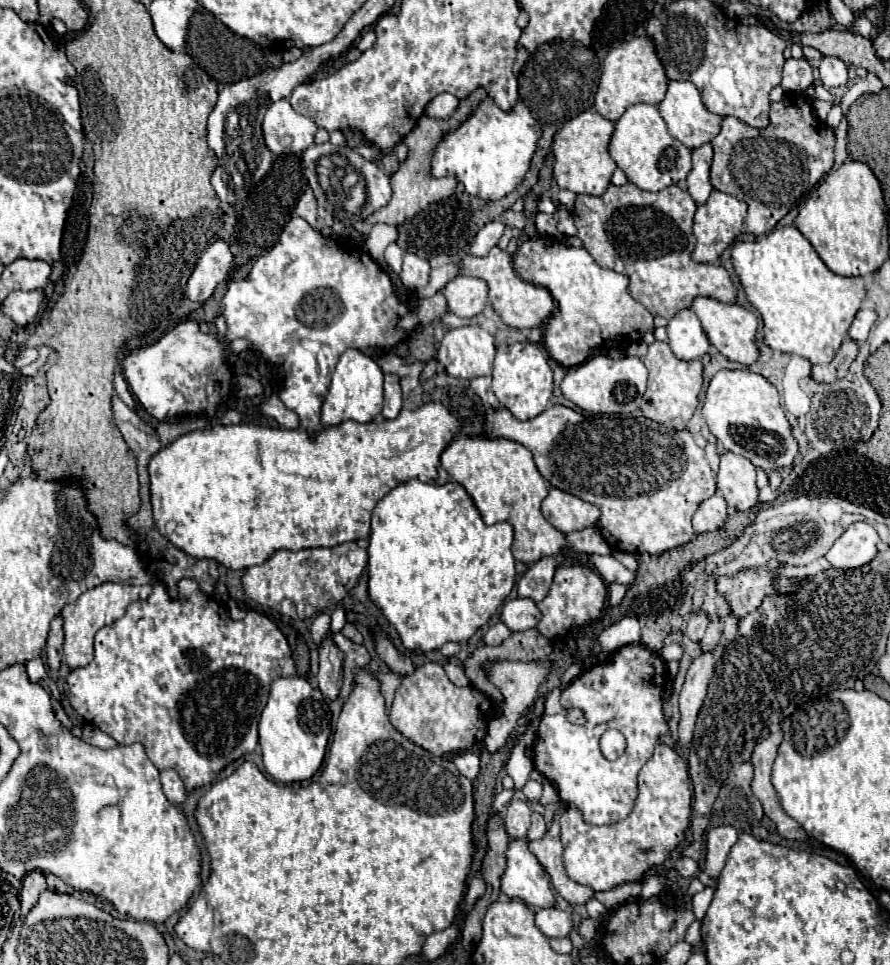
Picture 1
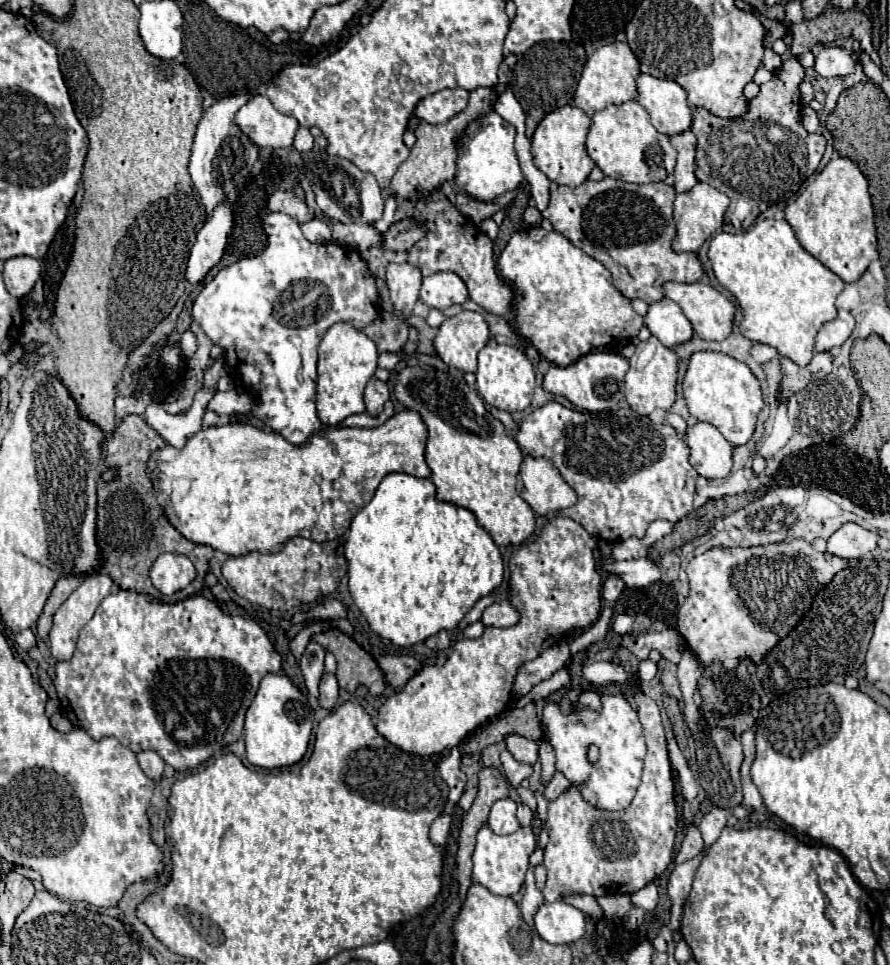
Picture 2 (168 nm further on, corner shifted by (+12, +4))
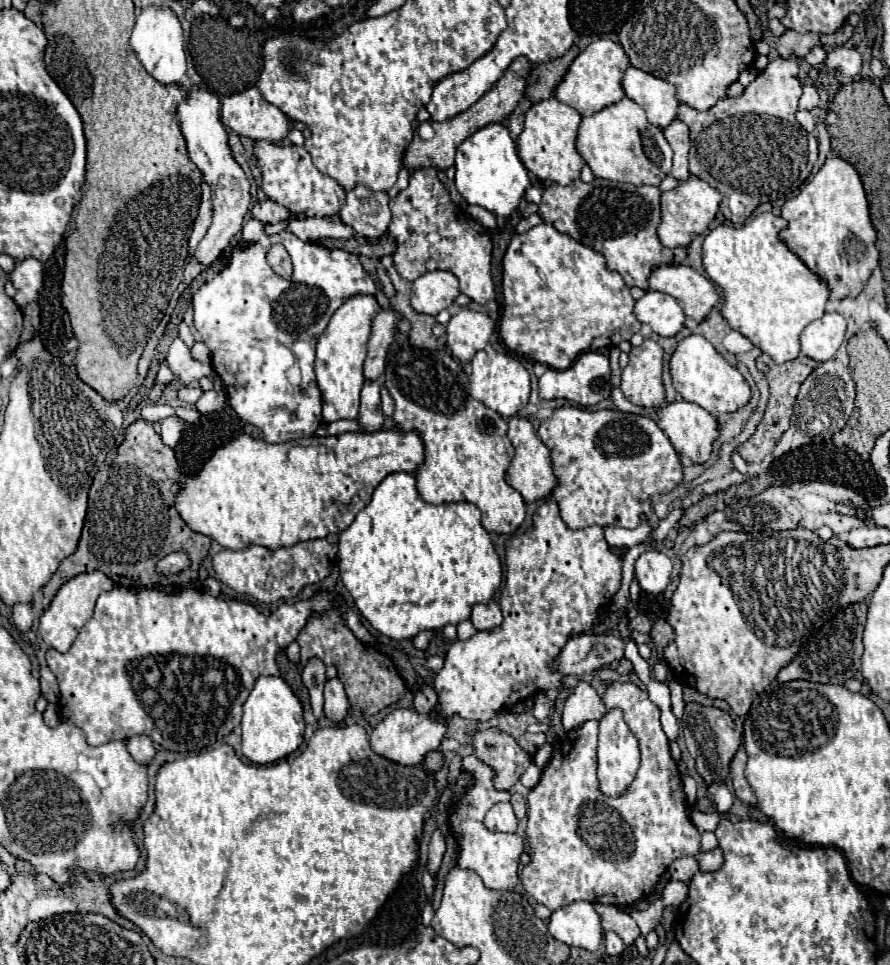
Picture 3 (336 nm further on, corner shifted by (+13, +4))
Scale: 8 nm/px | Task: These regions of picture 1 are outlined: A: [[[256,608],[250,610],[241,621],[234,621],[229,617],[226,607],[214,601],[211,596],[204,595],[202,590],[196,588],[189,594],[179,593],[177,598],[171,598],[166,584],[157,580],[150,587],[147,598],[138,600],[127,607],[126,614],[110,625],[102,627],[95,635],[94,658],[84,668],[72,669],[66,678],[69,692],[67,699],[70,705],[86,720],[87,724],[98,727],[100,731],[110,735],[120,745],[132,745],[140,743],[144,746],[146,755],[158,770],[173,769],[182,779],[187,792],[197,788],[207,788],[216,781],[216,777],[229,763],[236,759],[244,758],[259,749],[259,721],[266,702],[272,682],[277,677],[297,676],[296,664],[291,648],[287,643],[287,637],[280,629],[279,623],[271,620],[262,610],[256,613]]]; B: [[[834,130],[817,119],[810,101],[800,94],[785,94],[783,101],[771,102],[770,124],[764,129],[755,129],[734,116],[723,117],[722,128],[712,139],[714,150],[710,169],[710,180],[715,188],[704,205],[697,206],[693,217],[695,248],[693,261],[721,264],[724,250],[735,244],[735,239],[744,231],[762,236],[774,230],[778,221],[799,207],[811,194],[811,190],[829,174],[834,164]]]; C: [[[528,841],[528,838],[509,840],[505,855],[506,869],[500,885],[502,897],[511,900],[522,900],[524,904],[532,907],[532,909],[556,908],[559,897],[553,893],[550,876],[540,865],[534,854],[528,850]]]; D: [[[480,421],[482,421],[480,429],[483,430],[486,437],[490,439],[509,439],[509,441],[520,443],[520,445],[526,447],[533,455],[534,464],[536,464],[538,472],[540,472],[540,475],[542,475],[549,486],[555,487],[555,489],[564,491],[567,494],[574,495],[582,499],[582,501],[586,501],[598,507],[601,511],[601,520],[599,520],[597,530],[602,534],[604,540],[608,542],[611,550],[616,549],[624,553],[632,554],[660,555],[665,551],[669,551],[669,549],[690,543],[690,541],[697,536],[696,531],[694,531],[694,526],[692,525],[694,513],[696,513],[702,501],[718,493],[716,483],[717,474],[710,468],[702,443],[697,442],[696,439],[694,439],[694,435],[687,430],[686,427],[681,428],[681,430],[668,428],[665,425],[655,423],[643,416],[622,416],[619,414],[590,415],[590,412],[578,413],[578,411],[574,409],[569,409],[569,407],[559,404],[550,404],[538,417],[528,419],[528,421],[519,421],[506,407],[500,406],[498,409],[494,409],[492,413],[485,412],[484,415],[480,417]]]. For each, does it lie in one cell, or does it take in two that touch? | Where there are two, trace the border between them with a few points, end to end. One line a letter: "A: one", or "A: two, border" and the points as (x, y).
A: one
B: two, border (715, 190), (733, 194), (745, 203), (744, 230)
C: one
D: one

